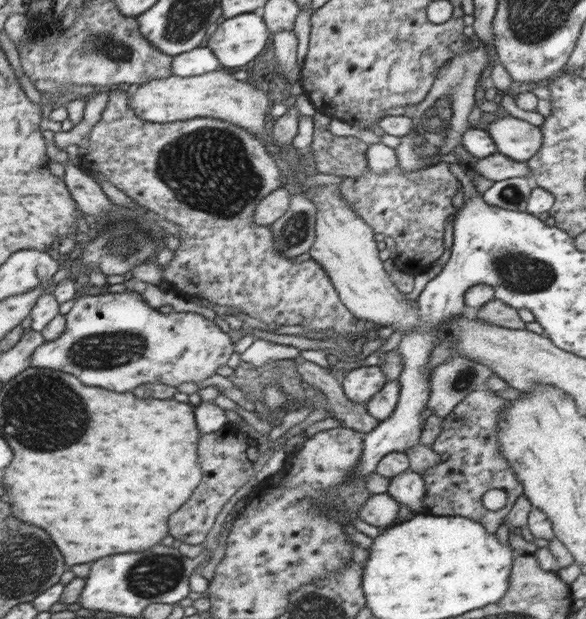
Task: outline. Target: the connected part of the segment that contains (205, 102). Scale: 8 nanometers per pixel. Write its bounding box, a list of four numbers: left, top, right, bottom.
[129,68,269,145]

